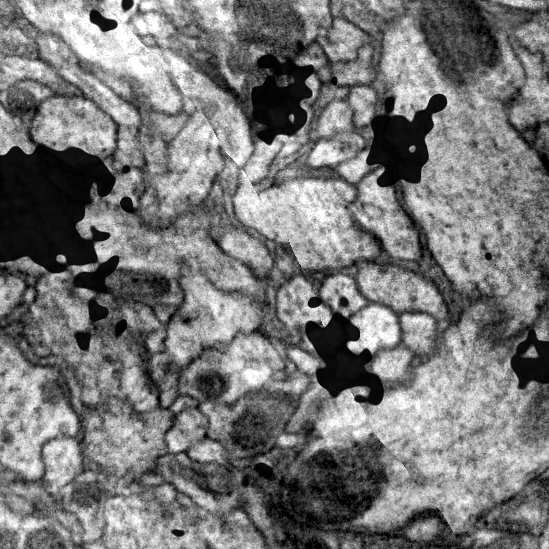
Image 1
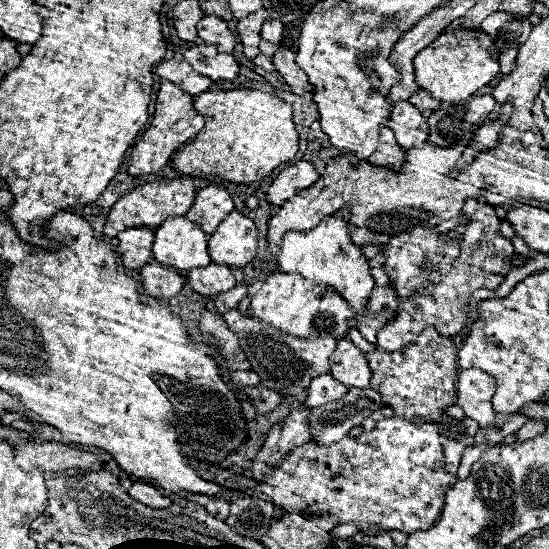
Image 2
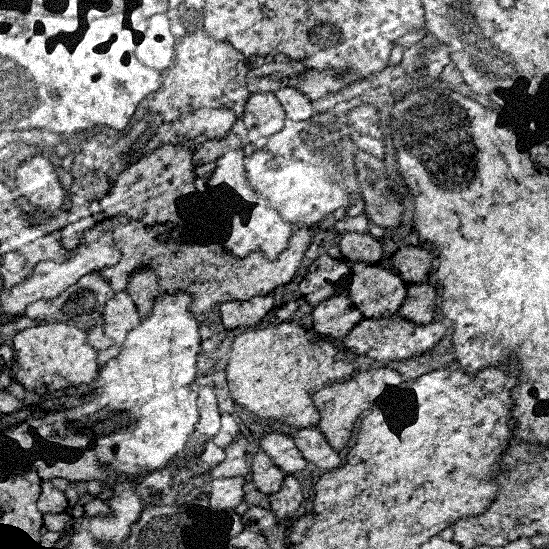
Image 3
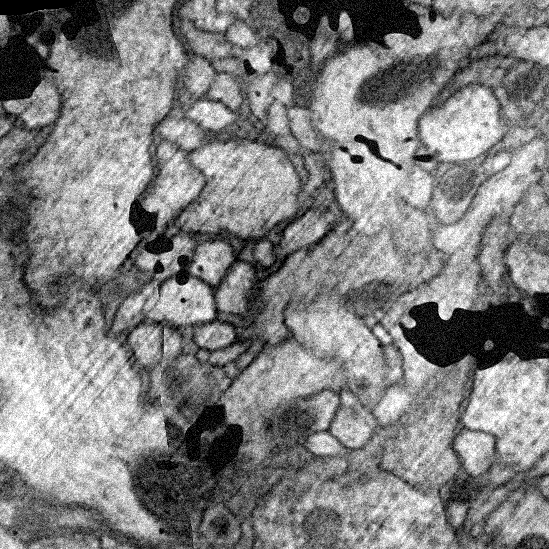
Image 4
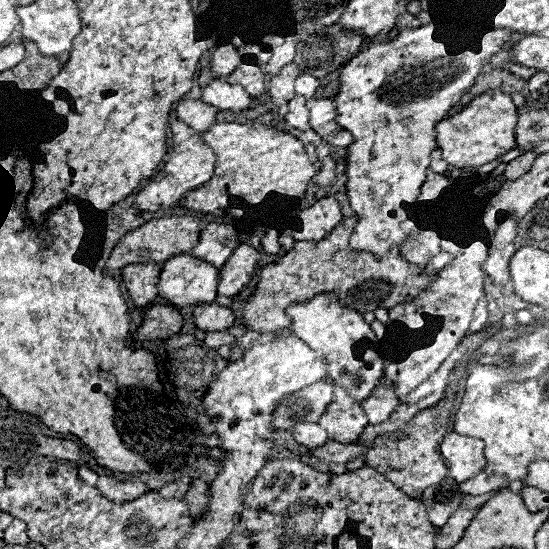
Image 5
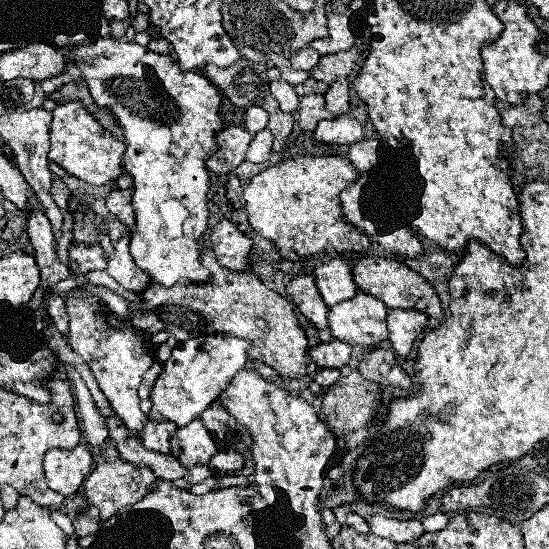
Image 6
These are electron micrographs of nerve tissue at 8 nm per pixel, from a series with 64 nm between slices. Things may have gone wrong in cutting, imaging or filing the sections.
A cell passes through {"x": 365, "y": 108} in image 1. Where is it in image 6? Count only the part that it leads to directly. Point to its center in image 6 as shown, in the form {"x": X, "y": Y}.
{"x": 337, "y": 98}

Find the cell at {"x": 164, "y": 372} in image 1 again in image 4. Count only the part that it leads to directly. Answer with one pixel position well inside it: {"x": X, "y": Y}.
{"x": 393, "y": 361}

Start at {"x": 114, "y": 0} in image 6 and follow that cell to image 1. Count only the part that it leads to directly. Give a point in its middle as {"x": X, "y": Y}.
{"x": 153, "y": 24}

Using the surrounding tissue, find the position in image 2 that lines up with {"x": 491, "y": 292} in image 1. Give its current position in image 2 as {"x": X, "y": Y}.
{"x": 60, "y": 208}

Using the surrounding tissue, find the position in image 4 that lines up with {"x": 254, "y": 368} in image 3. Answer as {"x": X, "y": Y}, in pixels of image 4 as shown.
{"x": 271, "y": 185}

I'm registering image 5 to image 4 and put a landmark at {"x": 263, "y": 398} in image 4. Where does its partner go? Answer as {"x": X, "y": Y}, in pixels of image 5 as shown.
{"x": 256, "y": 384}

